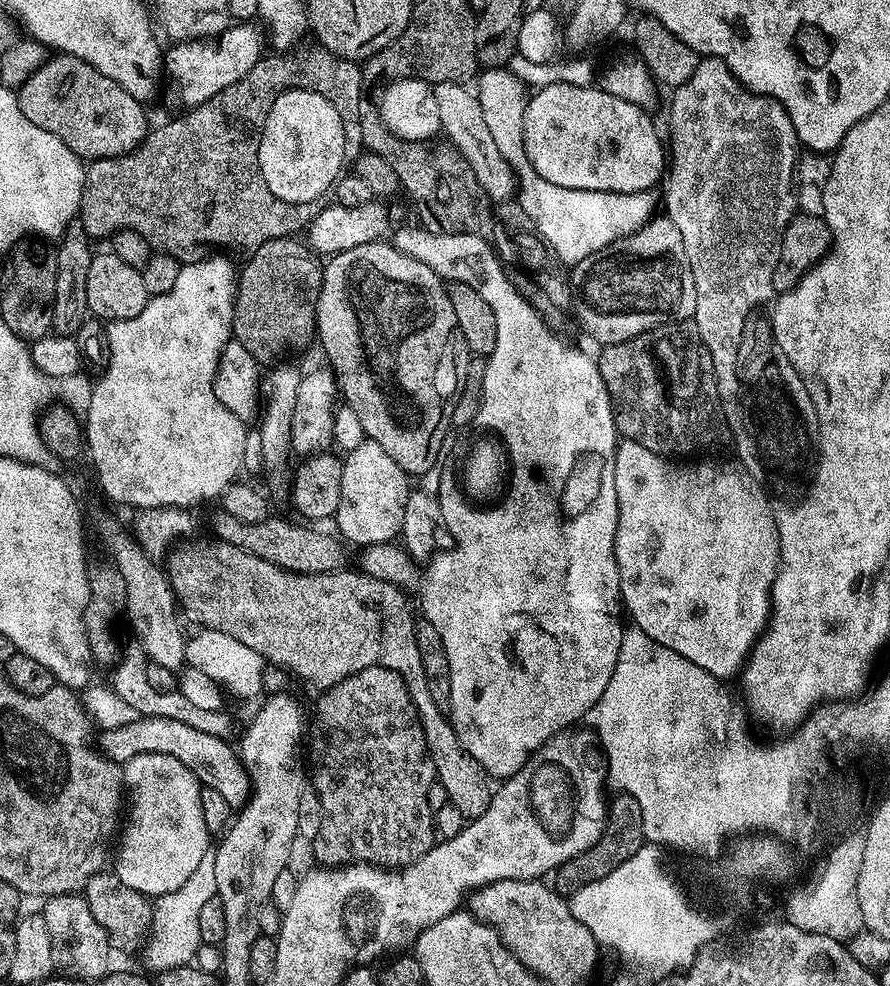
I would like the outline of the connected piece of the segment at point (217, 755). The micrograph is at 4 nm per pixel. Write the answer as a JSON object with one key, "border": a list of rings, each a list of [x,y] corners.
{"border":[[[141,716],[140,720],[130,725],[118,726],[117,729],[106,729],[98,740],[99,747],[105,756],[117,762],[134,758],[138,754],[170,754],[182,762],[200,781],[205,789],[212,789],[222,794],[232,810],[239,810],[248,801],[252,790],[252,779],[249,778],[240,753],[222,736],[206,734],[202,730],[194,730],[194,726],[186,726],[186,722],[174,722],[172,718],[157,716]]]}

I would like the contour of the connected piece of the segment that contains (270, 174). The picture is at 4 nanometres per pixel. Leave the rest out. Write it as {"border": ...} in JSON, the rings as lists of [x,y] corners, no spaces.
{"border":[[[288,88],[274,98],[266,114],[256,157],[270,194],[282,202],[302,206],[316,200],[318,194],[328,192],[340,179],[348,148],[350,142],[342,130],[342,118],[338,118],[336,107],[308,88]]]}

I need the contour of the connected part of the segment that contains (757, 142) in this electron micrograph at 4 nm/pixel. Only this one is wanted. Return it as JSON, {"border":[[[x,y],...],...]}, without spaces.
{"border":[[[701,59],[694,74],[675,88],[671,96],[672,106],[668,112],[668,120],[672,123],[670,175],[664,196],[662,192],[662,204],[668,207],[666,215],[678,226],[682,246],[686,246],[696,291],[694,326],[710,354],[710,362],[714,362],[716,393],[725,409],[732,410],[739,390],[732,377],[732,367],[734,357],[742,350],[744,327],[755,308],[773,299],[774,270],[782,254],[782,238],[786,226],[790,226],[798,214],[795,181],[798,141],[783,106],[777,100],[743,88],[721,60]]]}

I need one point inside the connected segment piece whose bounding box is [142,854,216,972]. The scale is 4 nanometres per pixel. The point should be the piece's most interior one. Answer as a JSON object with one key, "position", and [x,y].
{"position":[173,939]}

